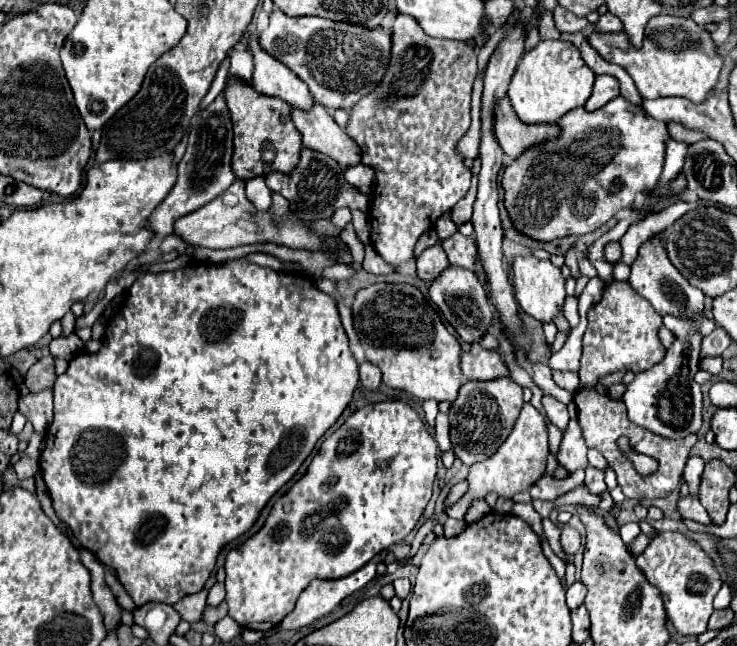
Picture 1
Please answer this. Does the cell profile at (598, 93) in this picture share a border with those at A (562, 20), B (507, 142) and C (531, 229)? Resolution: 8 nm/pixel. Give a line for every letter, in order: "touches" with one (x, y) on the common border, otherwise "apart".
A: apart
B: apart
C: touches (601, 107)

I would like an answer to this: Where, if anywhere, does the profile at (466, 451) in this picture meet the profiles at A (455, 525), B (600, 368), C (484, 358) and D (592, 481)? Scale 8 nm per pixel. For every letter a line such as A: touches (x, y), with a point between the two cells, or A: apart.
A: apart
B: apart
C: touches (487, 380)
D: apart

